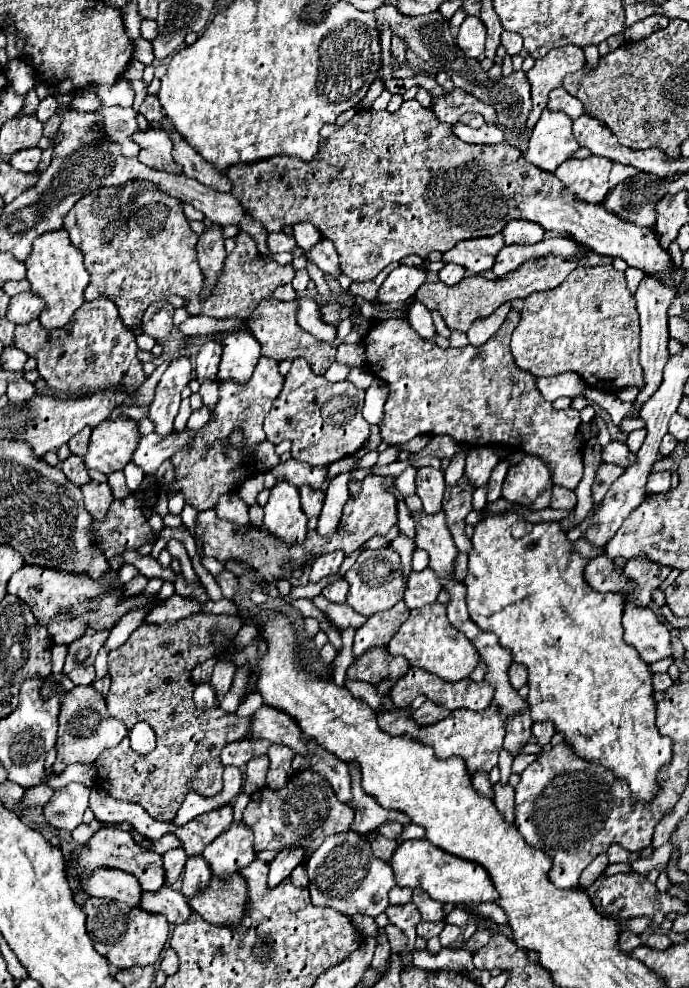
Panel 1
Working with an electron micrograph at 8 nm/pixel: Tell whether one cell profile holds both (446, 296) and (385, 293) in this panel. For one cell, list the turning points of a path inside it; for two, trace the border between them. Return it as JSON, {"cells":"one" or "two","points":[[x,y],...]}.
{"cells":"two","points":[[412,301],[414,295],[418,292],[418,289],[421,288],[421,286],[426,282]]}

